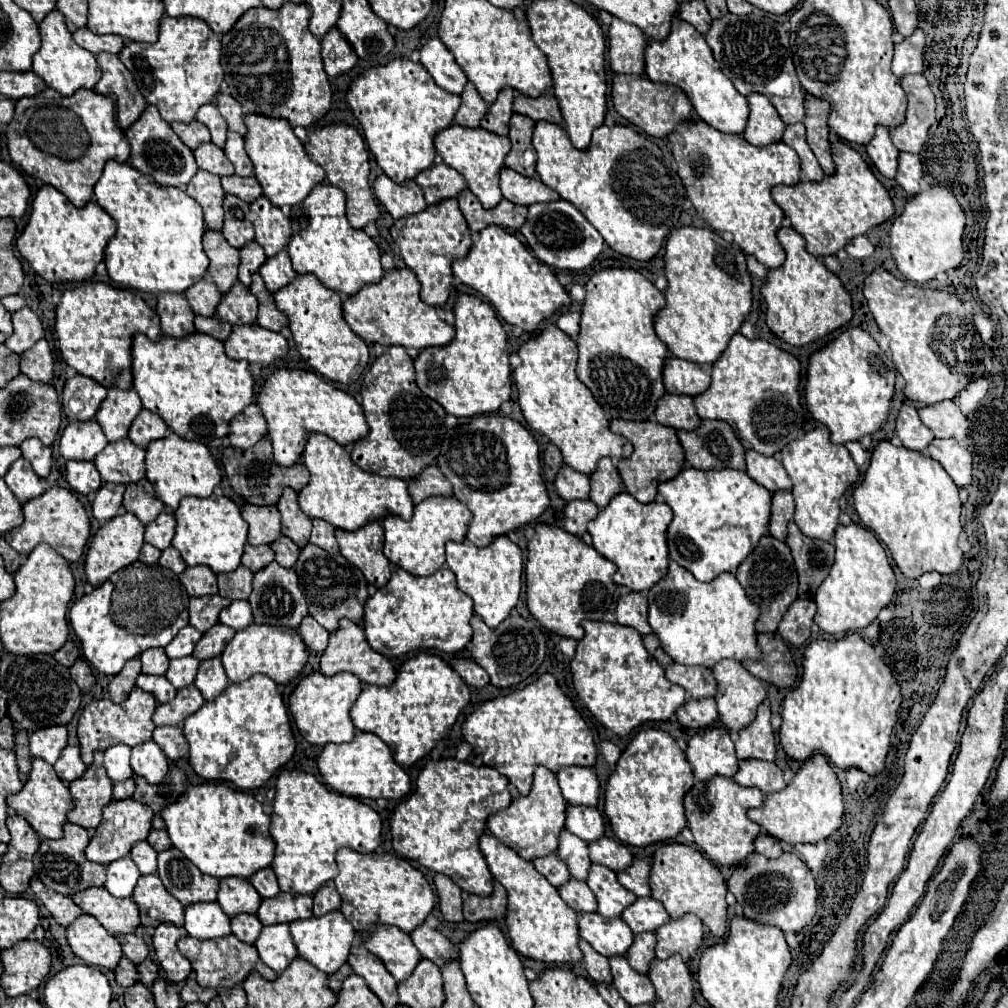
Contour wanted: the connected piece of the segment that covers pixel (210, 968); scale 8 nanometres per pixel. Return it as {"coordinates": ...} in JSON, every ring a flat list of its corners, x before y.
{"coordinates":[[191,935,183,937,177,941,179,951,191,961,191,967,197,973,197,983,201,987,233,987,233,985,241,985,243,979,247,977,247,973,257,971,261,973,265,979,275,979,277,973,273,973,273,969,265,967,265,963,261,963,257,949,253,945,241,943,235,935,225,935,225,939,193,939]]}

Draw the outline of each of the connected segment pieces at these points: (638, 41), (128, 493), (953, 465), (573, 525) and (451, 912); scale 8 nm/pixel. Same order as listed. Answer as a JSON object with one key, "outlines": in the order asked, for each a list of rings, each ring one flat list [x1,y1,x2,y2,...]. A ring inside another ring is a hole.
{"outlines":[[[613,17,609,27,609,65,615,73,643,73,643,49,645,35,633,23,625,23,619,17]],[[141,479,137,483,129,483,125,489,123,497,123,507,133,513,143,525,151,523,161,511,163,511,163,501,157,499,153,483,147,479]],[[933,439,927,453,943,465,951,479,963,487,971,483,971,453,955,439]],[[583,499,583,501,567,501,565,503,565,509,563,509,563,529,581,537,585,531,587,531,587,523,591,519,595,519,599,513,599,507,589,501,589,499]],[[437,873,435,879,435,889,437,889,437,897,439,897,439,909,443,913,443,917,447,921,461,921,463,919,463,891,459,893,459,887,445,875]]]}

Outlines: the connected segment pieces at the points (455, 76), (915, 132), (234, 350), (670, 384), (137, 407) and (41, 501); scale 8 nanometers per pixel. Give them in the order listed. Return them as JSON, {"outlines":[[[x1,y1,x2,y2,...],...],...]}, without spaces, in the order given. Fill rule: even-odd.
{"outlines":[[[429,39,421,47,421,63,429,71,429,75,435,79,439,87,443,87,449,93,461,93,467,77,461,71,461,67,455,63,449,49,441,43,441,39]],[[905,75,905,79,899,81,907,93,909,107,905,123,889,129,891,141,899,151,919,153,927,139,927,129,935,121,935,97,923,75]],[[257,323,233,325,233,335,225,339,225,353,231,359,269,365,287,353,287,341,281,333,273,333]],[[669,355,663,367,663,383,667,393,693,397,709,387,711,375,697,363,689,363,685,359]],[[113,387,107,391,107,397,103,399,95,419,109,441,119,441,127,437,129,425,133,423,141,409,143,405,135,389]],[[51,487,43,495,27,501,23,505,23,513,25,513,23,525,15,527,7,535,9,537,9,543,11,543,11,547,15,551,19,551,21,555,29,555,35,545,47,543,59,555,63,555,69,563,77,561,83,555,83,547,85,547,85,543,87,543,87,539,91,535,91,531,89,531,89,517,85,513,83,503,69,489]]]}

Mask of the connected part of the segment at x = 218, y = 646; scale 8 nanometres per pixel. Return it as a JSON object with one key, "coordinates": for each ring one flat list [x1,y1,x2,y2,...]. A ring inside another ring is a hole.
{"coordinates":[[217,623,213,629,205,631,203,637,199,639,195,651,193,651,193,657,197,659,211,659,211,657,219,657,225,649,225,645,233,639,235,635,235,629,223,625,223,623]]}

